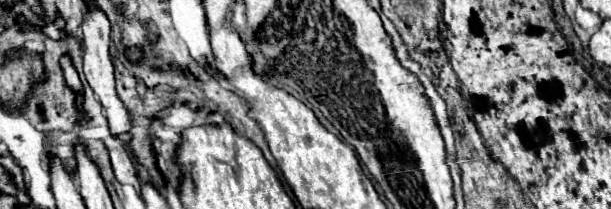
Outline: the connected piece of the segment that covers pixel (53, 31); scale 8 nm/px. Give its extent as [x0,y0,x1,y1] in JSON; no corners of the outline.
[42,17,64,39]

